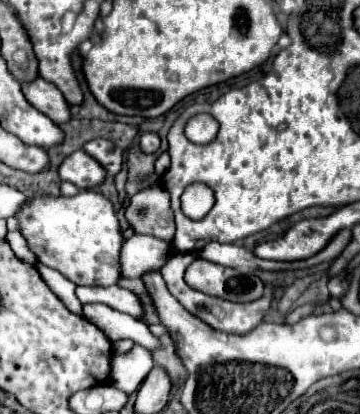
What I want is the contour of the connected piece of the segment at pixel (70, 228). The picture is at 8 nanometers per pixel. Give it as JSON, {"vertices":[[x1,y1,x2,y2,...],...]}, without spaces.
{"vertices":[[80,190,76,196,36,194,34,198,26,198,16,220,20,224,20,234,26,238,40,264,62,272,78,286,112,286,118,282,122,234,112,202,100,192]]}

